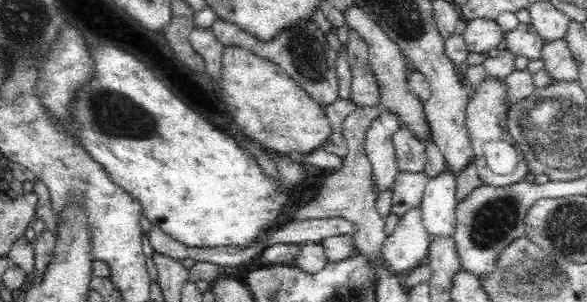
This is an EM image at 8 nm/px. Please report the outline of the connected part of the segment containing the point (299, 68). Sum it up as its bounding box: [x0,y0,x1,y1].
[211,18,339,107]

